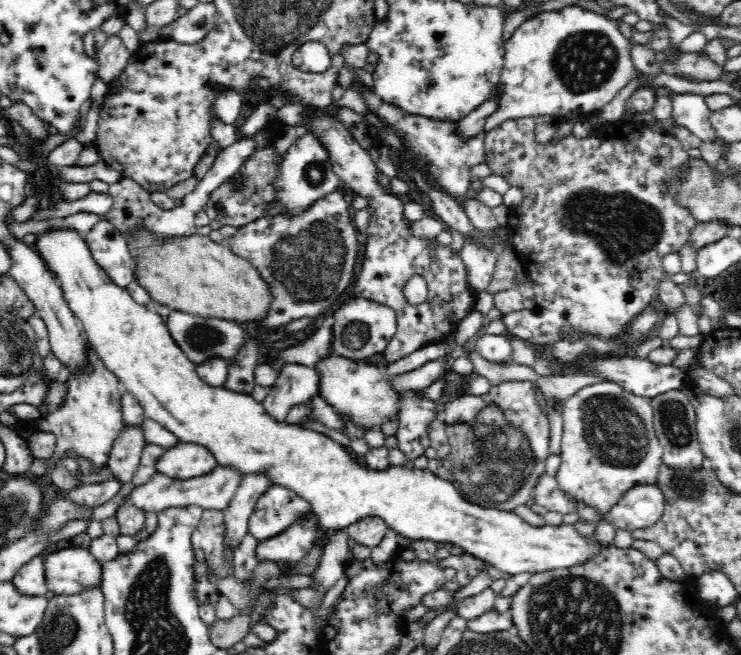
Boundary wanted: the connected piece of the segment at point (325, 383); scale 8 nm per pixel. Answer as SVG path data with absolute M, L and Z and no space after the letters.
M433 343L423 347L421 350L412 352L412 354L389 363L385 368L381 368L378 364L372 365L361 359L352 360L332 354L328 358L324 358L315 366L320 375L320 392L321 398L324 399L336 412L347 414L352 422L361 424L366 428L378 429L378 426L386 420L392 418L398 412L398 400L400 396L390 387L388 378L394 374L402 374L402 372L410 372L412 368L422 366L426 360L434 360L440 358L449 351L449 346L443 346L440 343Z

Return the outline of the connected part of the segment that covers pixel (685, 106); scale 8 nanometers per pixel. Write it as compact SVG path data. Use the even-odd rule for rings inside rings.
M677 94L672 100L672 117L685 127L690 133L694 134L700 141L707 144L718 144L724 142L712 127L712 112L708 109L702 96L696 94Z

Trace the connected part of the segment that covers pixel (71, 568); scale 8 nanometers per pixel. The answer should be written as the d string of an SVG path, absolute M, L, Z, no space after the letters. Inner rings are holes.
M68 547L44 559L48 591L72 596L102 586L102 564L87 549Z

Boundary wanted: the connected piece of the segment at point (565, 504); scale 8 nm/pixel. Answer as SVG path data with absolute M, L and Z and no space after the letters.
M546 473L539 476L533 490L533 498L536 504L544 506L549 511L559 512L563 515L577 512L577 500L569 498L569 495L566 495L558 486L556 477Z

